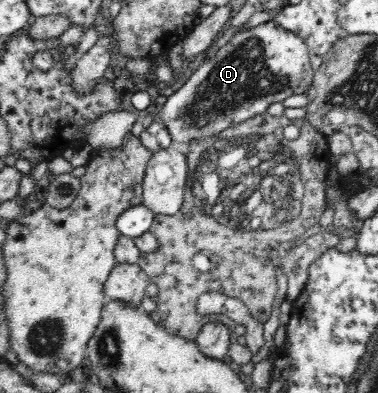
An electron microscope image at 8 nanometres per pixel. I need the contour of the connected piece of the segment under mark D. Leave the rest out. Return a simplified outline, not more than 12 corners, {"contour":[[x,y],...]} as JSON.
{"contour":[[237,30],[159,116],[187,144],[304,94],[296,33]]}

